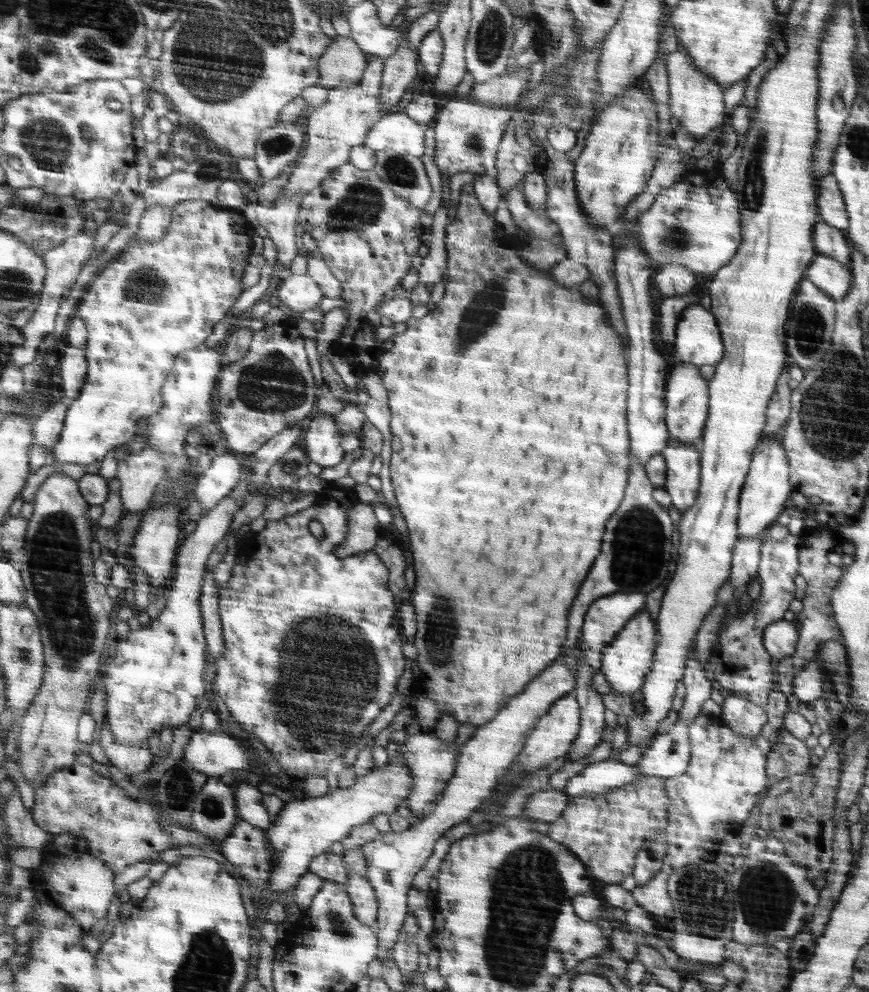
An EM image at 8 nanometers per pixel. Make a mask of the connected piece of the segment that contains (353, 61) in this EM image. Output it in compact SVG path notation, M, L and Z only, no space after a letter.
M338 35L318 62L318 85L326 89L356 86L367 68L367 58L350 37Z

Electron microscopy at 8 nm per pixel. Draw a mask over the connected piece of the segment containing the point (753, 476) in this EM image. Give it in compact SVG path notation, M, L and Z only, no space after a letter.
M767 430L763 431L752 458L750 472L747 474L746 484L740 496L739 508L739 538L754 539L764 530L776 522L778 514L784 510L784 504L792 492L790 478L788 478L788 458L784 450L781 437L770 436Z

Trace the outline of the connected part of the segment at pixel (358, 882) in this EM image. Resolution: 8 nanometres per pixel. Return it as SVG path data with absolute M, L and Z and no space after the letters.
M348 870L347 892L354 902L355 916L371 927L378 921L379 899L367 877Z

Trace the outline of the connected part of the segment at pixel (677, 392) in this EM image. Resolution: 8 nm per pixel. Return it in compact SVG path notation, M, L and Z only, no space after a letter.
M676 360L667 381L667 429L671 438L682 444L699 446L700 438L710 416L710 391L708 380L700 374L698 366Z

